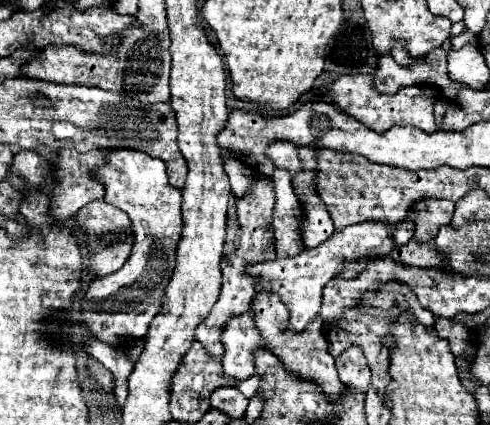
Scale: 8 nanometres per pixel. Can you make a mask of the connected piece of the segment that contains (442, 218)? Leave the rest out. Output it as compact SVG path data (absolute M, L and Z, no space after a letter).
M423 199L423 201L417 201L407 211L407 215L415 223L413 239L417 239L419 243L429 243L431 239L435 239L437 231L443 225L451 223L453 211L455 211L455 203L447 201L447 199Z

